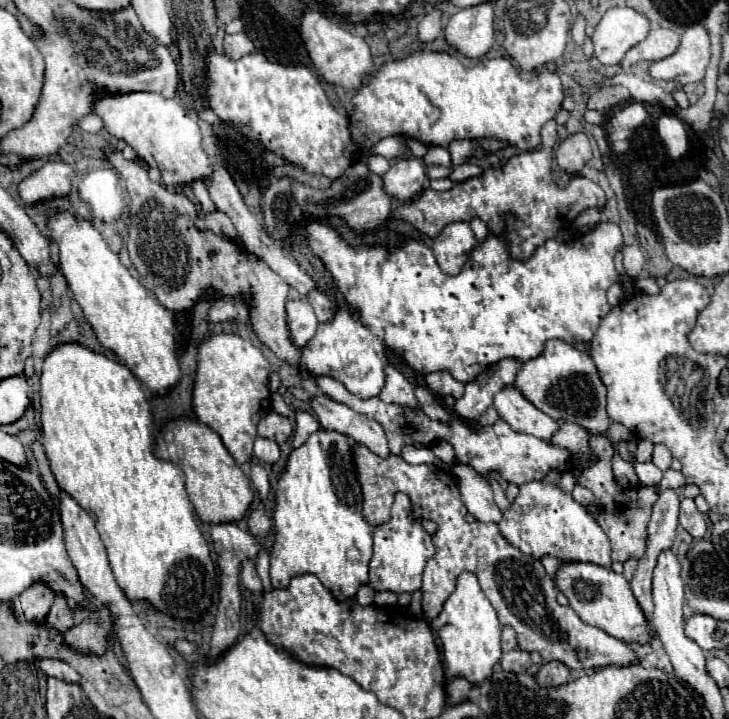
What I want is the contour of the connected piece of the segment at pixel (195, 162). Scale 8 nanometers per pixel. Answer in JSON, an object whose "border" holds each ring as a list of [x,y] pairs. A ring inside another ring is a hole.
{"border":[[[95,91],[93,113],[105,123],[105,129],[129,143],[149,167],[161,171],[161,179],[167,185],[191,183],[193,179],[207,179],[211,173],[211,161],[201,149],[201,129],[175,99],[167,99],[159,93],[135,91],[135,93],[107,93]]]}

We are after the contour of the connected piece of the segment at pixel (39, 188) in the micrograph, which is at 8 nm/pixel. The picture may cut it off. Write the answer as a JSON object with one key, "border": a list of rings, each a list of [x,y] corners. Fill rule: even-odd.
{"border":[[[49,161],[39,171],[29,175],[19,185],[19,195],[23,203],[33,203],[39,199],[69,195],[71,179],[75,177],[75,167],[63,161]]]}

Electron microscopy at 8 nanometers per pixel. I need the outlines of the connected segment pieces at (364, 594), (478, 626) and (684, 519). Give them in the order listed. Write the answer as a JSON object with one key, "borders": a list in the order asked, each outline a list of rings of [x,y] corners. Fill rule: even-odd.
{"borders":[[[[361,585],[361,589],[357,591],[355,599],[357,599],[357,603],[359,603],[359,605],[367,607],[367,605],[371,605],[371,603],[373,603],[373,595],[375,595],[375,591],[373,591],[369,585]]],[[[461,573],[457,579],[457,589],[449,595],[439,617],[431,621],[431,629],[441,643],[443,655],[443,673],[445,679],[465,677],[471,685],[479,685],[493,675],[495,663],[501,659],[501,623],[495,609],[483,595],[475,575]]],[[[683,499],[681,501],[681,513],[679,513],[679,525],[691,533],[691,537],[695,541],[703,539],[705,537],[705,531],[707,531],[707,523],[705,523],[705,517],[697,511],[693,499]]]]}

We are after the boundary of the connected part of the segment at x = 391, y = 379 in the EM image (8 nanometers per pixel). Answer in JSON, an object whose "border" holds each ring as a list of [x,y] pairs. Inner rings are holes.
{"border":[[[391,363],[385,367],[385,387],[379,393],[379,399],[383,399],[385,403],[419,407],[419,403],[415,403],[413,385]]]}

